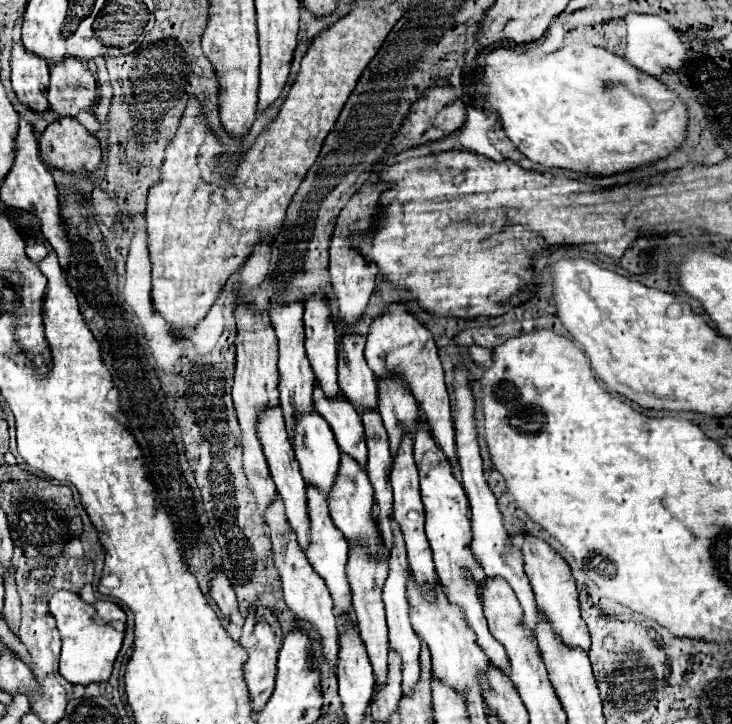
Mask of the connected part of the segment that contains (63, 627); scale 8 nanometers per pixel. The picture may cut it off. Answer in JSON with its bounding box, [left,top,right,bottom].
[50,590,126,686]

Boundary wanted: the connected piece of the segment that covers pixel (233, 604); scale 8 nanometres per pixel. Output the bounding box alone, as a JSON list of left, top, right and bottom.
[210,570,238,616]

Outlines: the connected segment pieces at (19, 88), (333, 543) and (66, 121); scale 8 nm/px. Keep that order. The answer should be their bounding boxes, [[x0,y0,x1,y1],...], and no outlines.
[[12,44,48,112],[306,486,352,616],[40,118,102,172]]

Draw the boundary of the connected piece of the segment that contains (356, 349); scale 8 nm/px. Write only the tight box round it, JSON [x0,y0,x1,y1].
[338,332,378,408]

